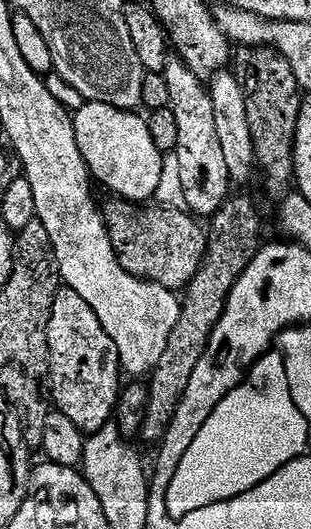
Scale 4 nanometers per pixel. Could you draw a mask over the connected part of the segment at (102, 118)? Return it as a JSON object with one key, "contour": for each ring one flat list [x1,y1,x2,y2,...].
{"contour":[[84,101,81,109,74,111,73,121,77,148,85,160,91,177,116,198,126,198,136,204,154,199,157,184,161,184,164,151,153,144,146,121,138,113,113,108,109,104]]}

